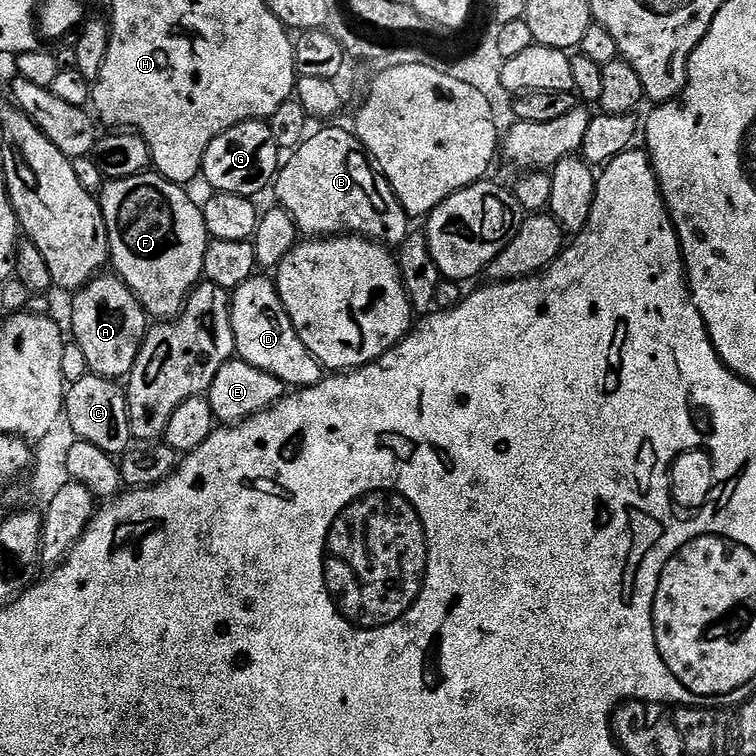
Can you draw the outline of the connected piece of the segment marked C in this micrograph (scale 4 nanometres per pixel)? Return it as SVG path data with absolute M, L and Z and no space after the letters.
M90 374L86 378L82 378L82 382L74 382L67 389L64 397L64 416L66 424L68 420L69 426L72 427L73 437L76 440L90 442L90 446L98 446L98 450L102 450L110 457L119 457L127 452L133 443L134 437L128 421L128 398L125 389L117 381L108 380L105 376Z

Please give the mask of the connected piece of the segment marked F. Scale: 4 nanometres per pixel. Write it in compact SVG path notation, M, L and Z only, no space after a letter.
M149 170L130 178L107 181L98 196L106 222L111 267L116 267L113 268L115 275L137 296L149 317L160 322L167 322L183 312L189 292L201 283L210 243L201 205L195 204L184 192L187 191L181 185Z

